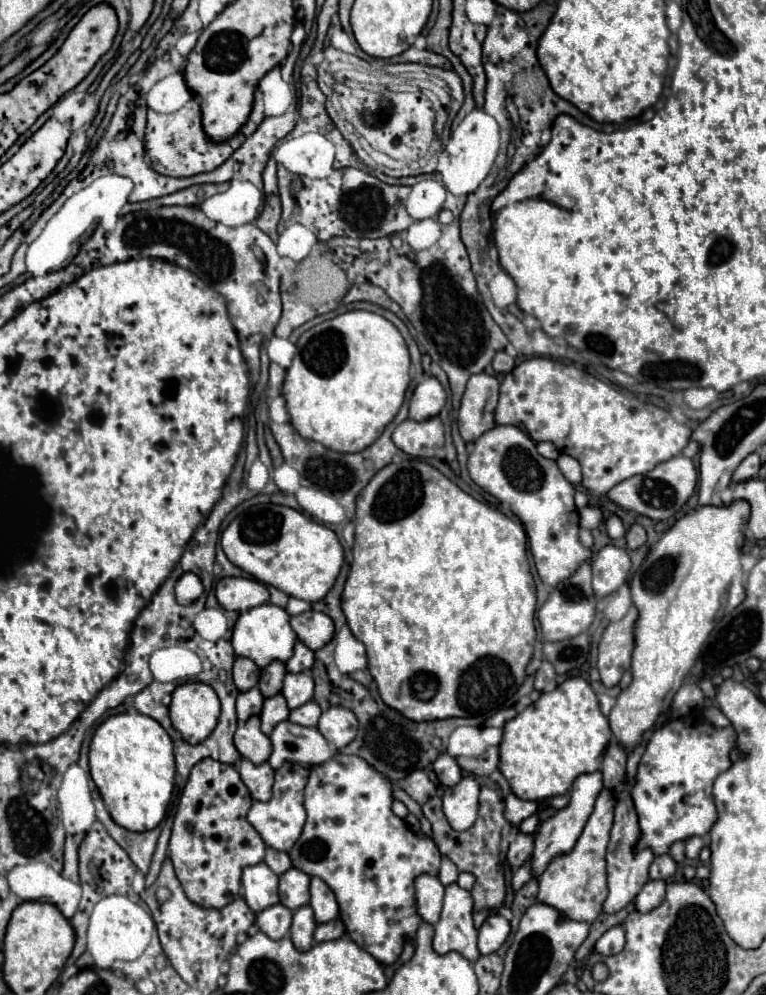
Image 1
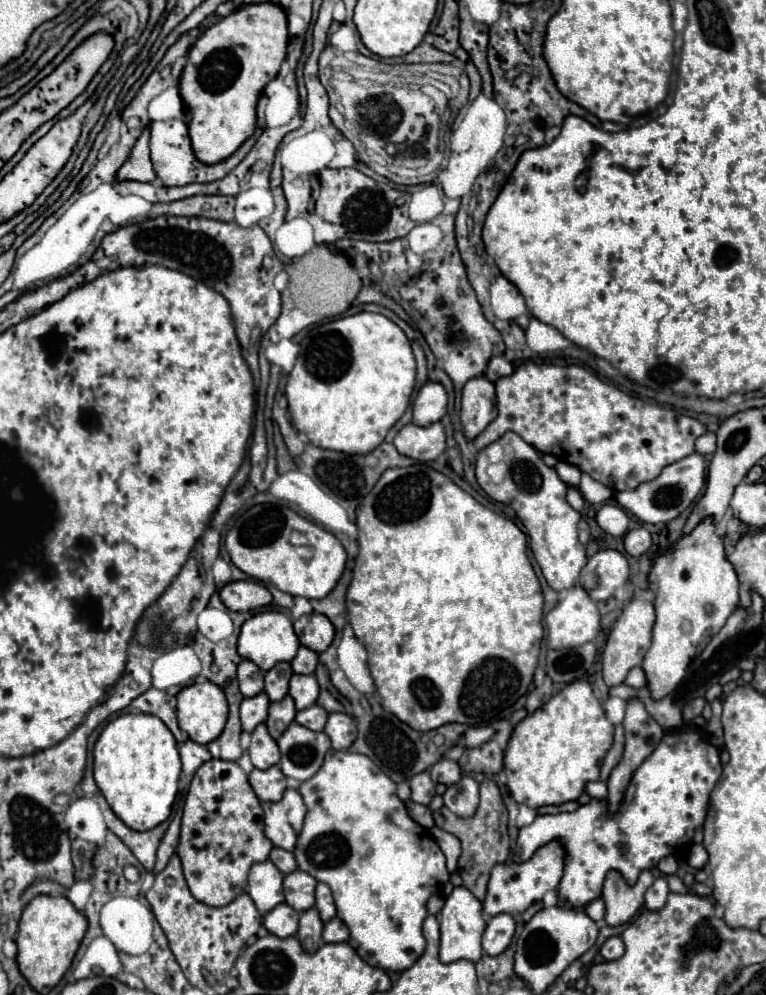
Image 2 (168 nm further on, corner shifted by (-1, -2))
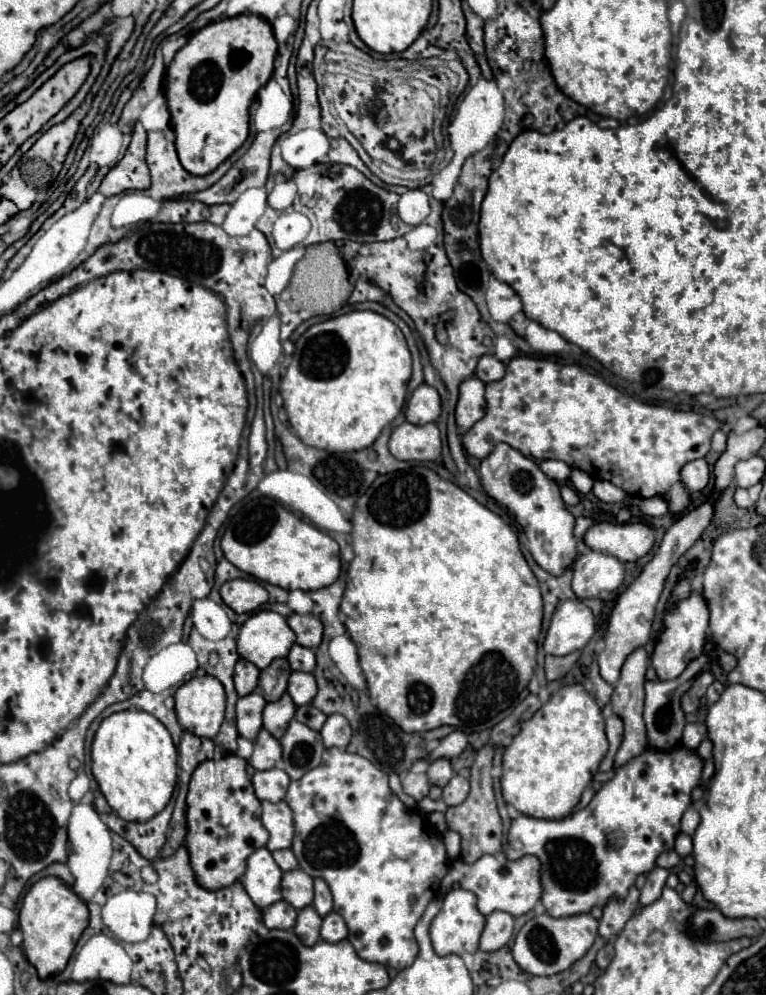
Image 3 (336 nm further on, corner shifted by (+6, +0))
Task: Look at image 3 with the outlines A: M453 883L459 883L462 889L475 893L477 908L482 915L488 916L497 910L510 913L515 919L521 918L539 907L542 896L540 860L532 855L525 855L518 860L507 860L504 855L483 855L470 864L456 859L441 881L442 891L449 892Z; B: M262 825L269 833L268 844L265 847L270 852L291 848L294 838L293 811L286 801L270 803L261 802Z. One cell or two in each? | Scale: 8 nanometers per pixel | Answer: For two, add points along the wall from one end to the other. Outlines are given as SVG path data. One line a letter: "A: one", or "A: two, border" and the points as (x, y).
A: one
B: one

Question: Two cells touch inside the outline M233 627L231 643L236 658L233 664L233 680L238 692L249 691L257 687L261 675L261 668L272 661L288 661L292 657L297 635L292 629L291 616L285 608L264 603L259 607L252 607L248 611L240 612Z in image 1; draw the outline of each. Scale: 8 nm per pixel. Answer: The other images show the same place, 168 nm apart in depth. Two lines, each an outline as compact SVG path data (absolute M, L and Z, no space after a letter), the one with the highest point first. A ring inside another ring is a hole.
M264 603L259 607L240 612L239 615L233 627L231 639L236 656L248 657L260 668L268 666L272 661L285 662L292 657L297 635L290 623L291 616L285 608L272 605L272 603Z
M236 656L233 664L233 680L238 692L249 691L257 687L261 668L248 657Z

